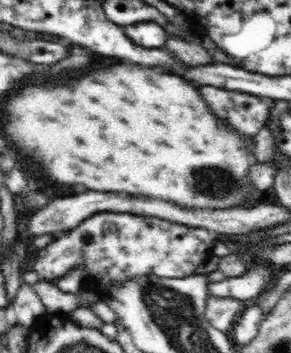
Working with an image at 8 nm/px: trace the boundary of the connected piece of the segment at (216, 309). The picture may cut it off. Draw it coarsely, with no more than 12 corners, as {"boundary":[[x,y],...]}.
{"boundary":[[208,295],[205,317],[229,334],[246,306]]}

